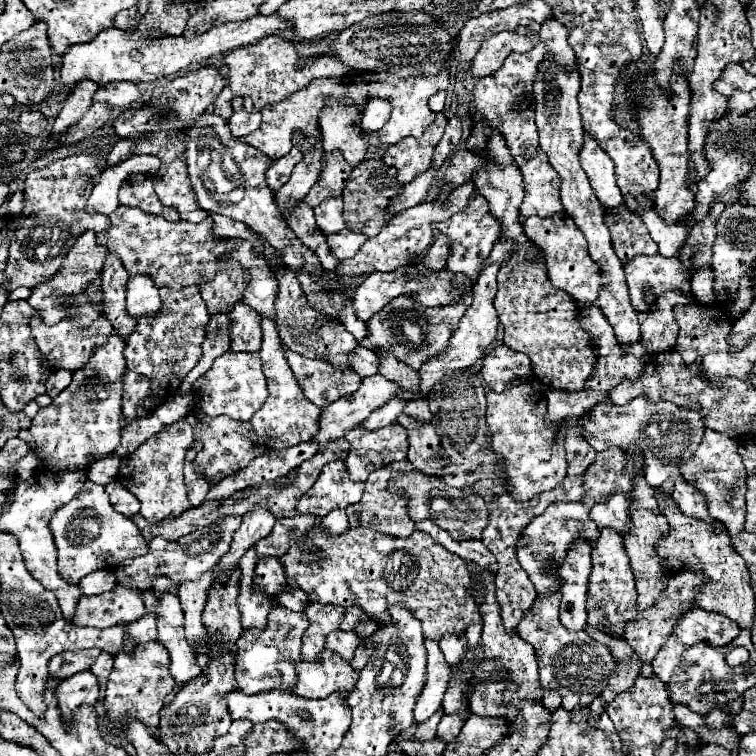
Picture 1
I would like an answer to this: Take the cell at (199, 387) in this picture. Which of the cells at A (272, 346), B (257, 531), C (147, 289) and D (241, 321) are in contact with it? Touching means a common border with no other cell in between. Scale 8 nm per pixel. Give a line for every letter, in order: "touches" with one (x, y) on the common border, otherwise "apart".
A: touches (266, 385)
B: apart
C: apart
D: touches (243, 351)

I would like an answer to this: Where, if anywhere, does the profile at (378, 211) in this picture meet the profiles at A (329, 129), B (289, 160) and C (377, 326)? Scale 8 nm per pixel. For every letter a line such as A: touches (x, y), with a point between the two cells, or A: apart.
A: touches (363, 161)
B: apart
C: apart

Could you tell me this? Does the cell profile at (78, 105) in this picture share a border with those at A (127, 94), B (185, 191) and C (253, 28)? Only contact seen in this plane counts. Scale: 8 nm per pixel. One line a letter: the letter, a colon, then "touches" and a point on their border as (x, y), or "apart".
A: touches (95, 93)
B: apart
C: touches (88, 79)

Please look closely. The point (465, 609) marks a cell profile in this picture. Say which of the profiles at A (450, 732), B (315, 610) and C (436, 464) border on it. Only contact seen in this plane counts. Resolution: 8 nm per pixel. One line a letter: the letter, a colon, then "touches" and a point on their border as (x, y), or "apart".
A: touches (455, 713)
B: touches (328, 603)
C: apart

